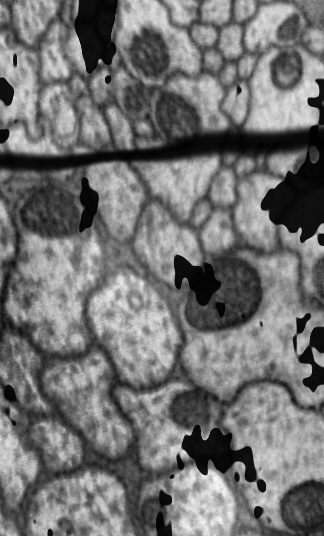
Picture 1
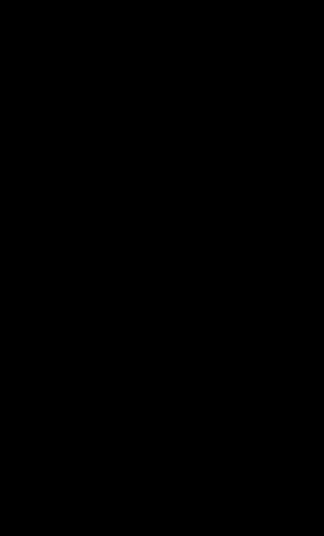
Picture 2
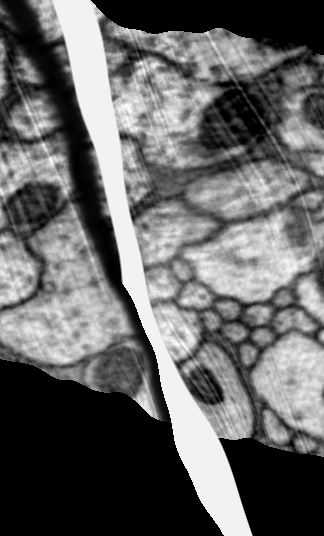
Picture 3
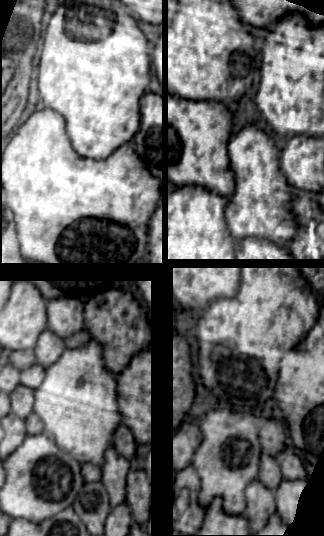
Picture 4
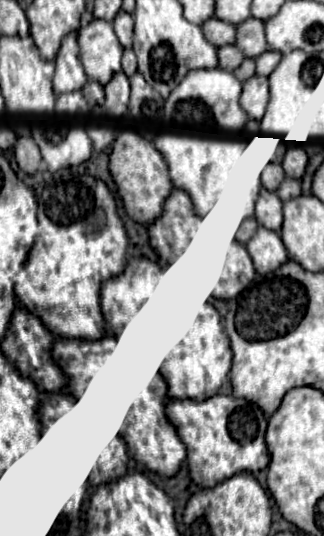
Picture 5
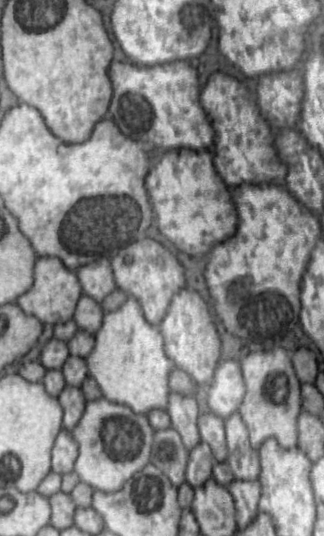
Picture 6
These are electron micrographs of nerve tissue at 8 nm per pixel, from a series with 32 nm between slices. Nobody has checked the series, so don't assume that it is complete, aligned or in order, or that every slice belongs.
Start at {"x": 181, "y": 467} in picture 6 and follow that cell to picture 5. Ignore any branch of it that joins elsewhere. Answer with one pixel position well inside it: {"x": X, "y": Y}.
{"x": 149, "y": 108}

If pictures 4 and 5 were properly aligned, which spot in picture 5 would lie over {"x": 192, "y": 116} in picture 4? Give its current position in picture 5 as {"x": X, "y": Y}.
{"x": 223, "y": 462}

